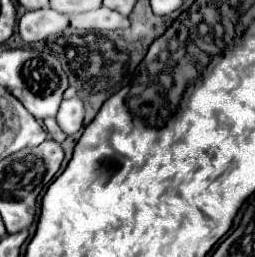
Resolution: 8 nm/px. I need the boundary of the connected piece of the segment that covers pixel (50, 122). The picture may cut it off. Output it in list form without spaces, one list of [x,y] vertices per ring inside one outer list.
[[[47,117],[43,123],[45,123],[47,133],[49,133],[49,137],[51,137],[51,139],[55,139],[55,141],[59,141],[59,143],[63,143],[63,141],[67,139],[67,135],[65,135],[65,133],[59,129],[59,125],[57,125],[55,117]]]

